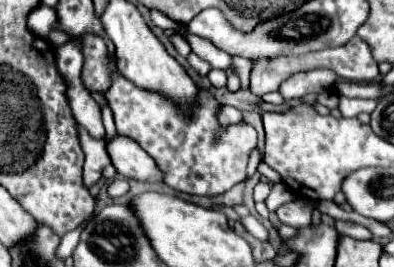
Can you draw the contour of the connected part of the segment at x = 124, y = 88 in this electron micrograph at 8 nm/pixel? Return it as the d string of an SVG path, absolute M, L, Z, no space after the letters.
M116 72L106 98L114 112L118 134L138 142L164 170L164 182L174 190L216 196L248 178L246 168L250 152L257 147L257 132L244 121L228 128L220 126L216 120L218 102L206 90L200 90L200 106L190 116L182 116L170 100L132 86Z

